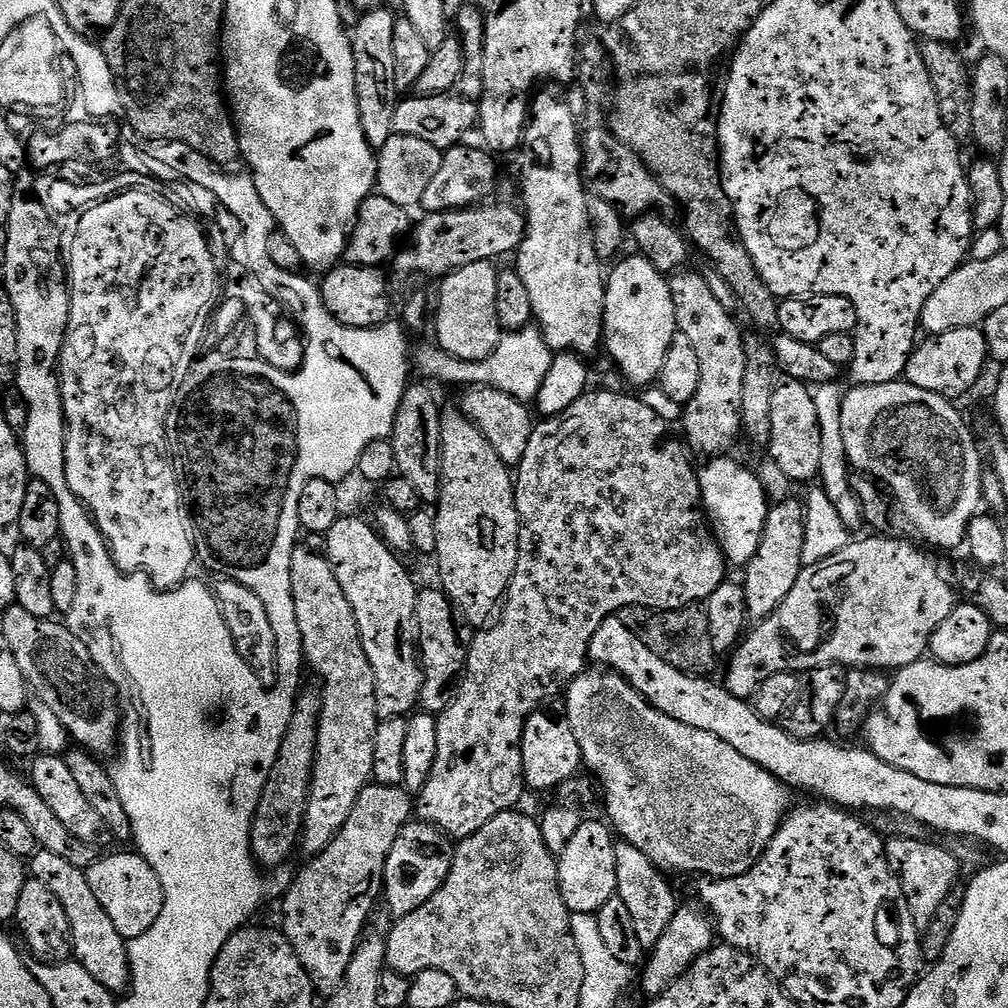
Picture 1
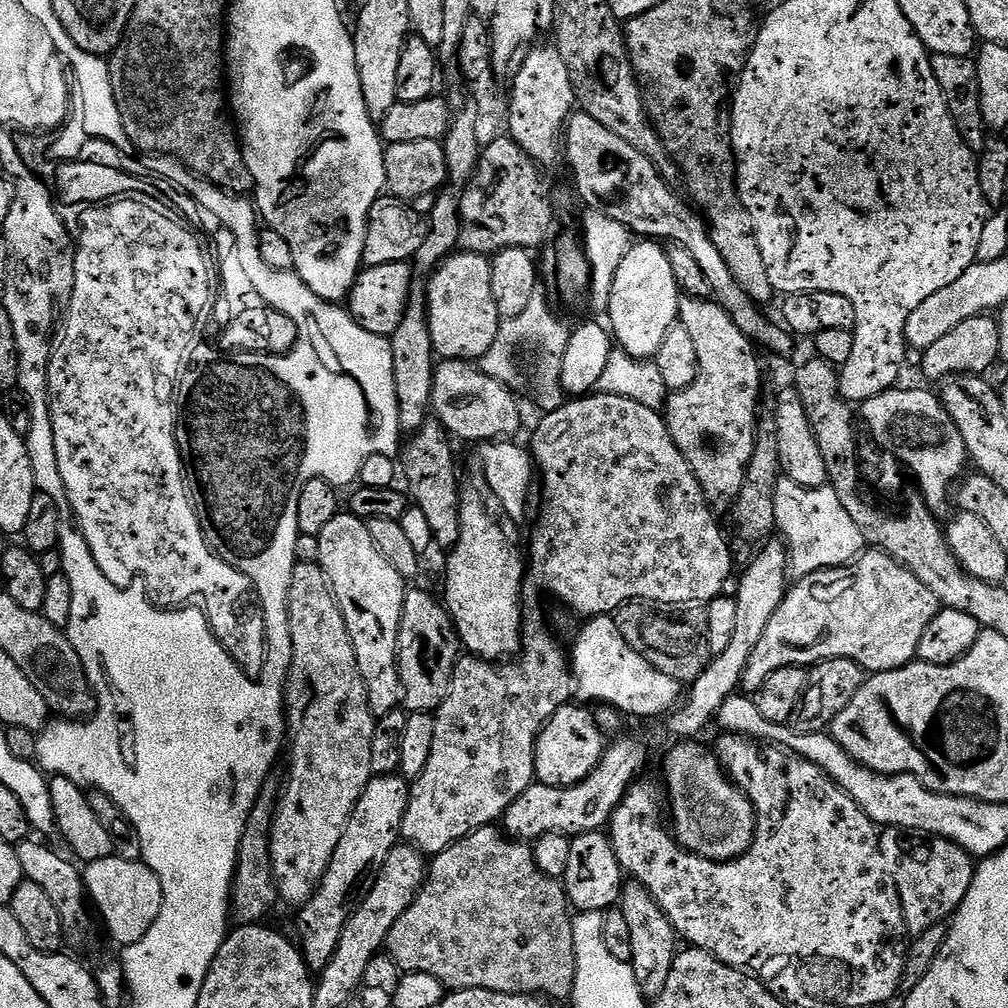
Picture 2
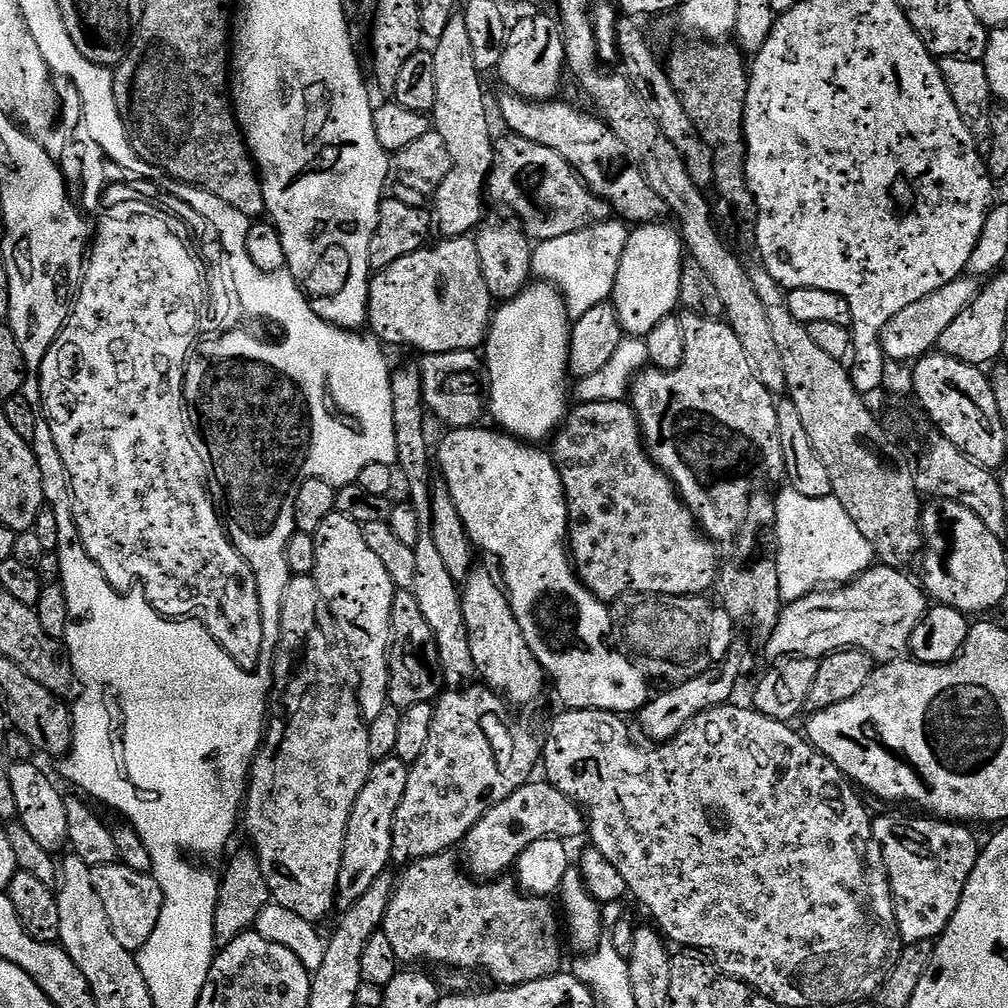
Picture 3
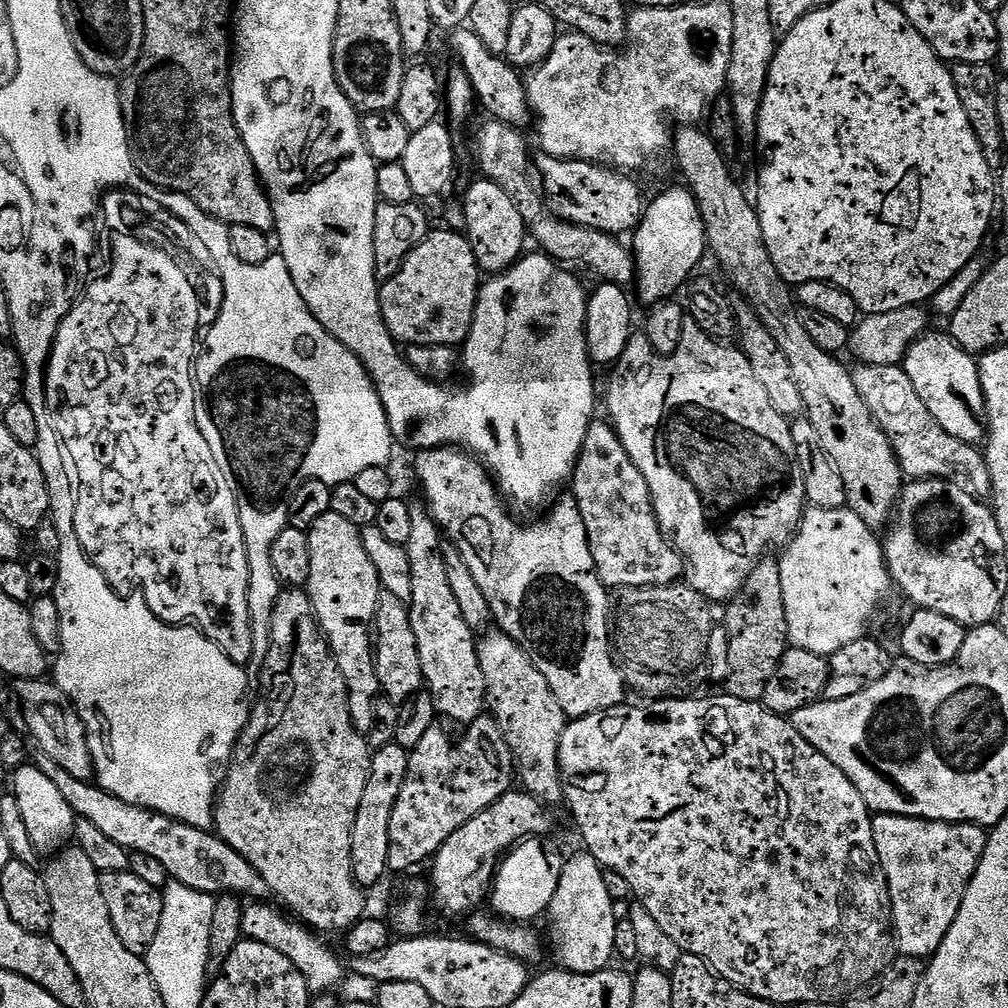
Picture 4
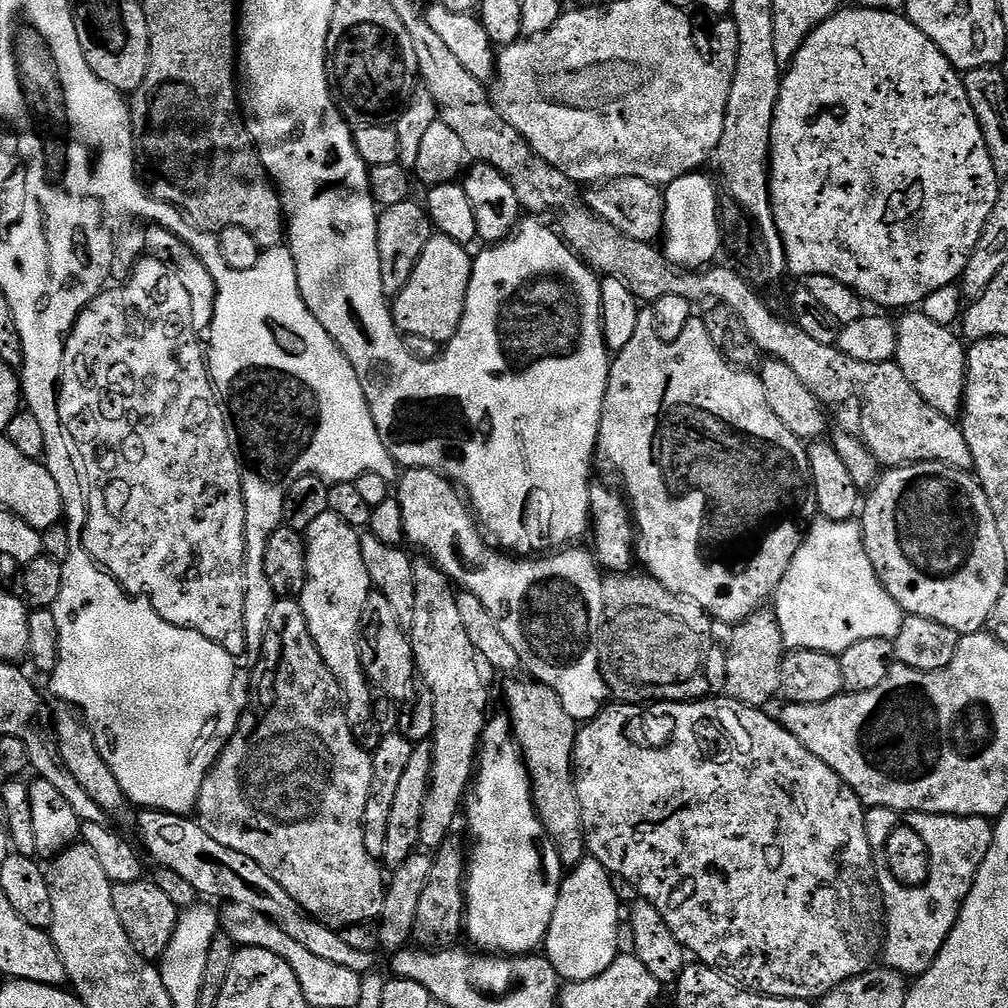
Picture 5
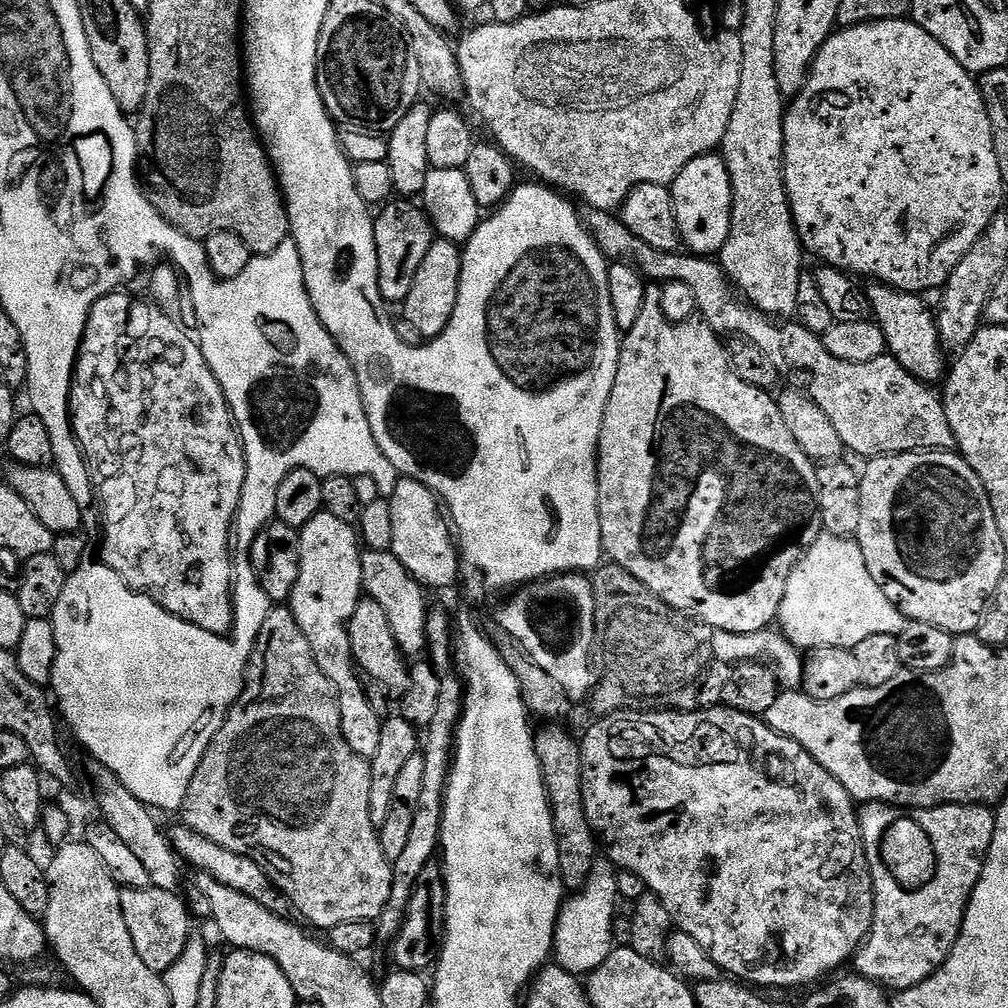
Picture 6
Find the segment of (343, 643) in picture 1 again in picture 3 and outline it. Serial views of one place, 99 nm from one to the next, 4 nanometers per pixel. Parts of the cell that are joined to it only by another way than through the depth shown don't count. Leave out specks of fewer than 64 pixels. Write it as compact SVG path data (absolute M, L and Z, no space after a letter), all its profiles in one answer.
M315 575L292 576L280 603L280 637L276 643L276 659L272 662L268 727L264 729L264 742L252 763L252 773L248 776L248 795L244 798L242 809L242 828L248 831L248 836L252 839L251 847L262 866L262 874L266 878L266 886L270 890L273 901L286 906L286 910L294 910L294 914L299 914L314 925L319 925L320 920L326 919L336 908L336 887L342 866L342 854L346 846L350 814L354 810L354 802L358 802L358 794L362 794L362 786L366 786L369 776L372 775L374 761L370 754L369 721L365 720L360 704L356 700L357 691L358 684L354 679L352 661L348 659L347 651L338 643L336 619L332 617L326 598L322 598L322 590L318 590Z

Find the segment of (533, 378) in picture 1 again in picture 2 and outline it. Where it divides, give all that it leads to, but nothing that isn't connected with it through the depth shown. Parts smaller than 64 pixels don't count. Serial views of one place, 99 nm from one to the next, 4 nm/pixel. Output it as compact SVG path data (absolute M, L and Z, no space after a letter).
M537 290L521 316L501 323L494 346L482 358L483 370L498 382L516 386L520 380L520 360L516 357L516 351L519 350L520 344L529 344L533 354L536 355L536 404L541 408L539 411L547 414L558 410L566 403L566 393L560 387L560 371L562 358L572 337L572 329L571 323L556 320L544 291Z

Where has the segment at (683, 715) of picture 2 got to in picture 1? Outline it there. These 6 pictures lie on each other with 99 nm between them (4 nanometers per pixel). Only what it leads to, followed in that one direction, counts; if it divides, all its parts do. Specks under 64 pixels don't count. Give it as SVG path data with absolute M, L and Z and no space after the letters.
M789 498L782 503L773 503L764 522L764 533L761 544L747 567L743 569L742 583L748 615L753 621L765 620L794 590L794 582L798 582L798 574L804 569L803 544L807 542L807 526L805 524L806 508L795 498Z

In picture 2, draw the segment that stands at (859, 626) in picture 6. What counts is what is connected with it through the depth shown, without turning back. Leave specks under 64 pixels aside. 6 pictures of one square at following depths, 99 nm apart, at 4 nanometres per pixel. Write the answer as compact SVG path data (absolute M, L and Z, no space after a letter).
M781 475L775 486L774 514L777 531L787 544L789 571L793 577L808 576L820 569L844 567L865 549L861 530L829 484L820 488L802 487Z

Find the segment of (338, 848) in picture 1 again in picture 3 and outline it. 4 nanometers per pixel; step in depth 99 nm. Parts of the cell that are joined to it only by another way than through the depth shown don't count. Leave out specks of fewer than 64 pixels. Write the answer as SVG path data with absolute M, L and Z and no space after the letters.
M395 754L373 763L372 775L366 786L362 786L362 794L358 794L358 802L354 802L354 810L350 814L336 887L337 909L343 910L358 902L358 898L374 886L378 877L385 875L387 868L384 867L392 860L394 818L398 814L398 806L402 806L402 794L406 794L408 770L409 765L400 761Z

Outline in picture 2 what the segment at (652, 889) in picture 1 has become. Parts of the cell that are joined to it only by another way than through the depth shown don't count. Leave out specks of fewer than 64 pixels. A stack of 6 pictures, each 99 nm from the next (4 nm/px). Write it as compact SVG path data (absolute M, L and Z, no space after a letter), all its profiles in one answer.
M629 879L625 883L618 901L618 911L626 914L626 923L630 925L631 965L638 978L638 986L646 998L655 998L662 994L666 986L666 978L670 978L672 963L678 951L678 937L670 918L658 906L658 902L650 894L646 886L639 881Z

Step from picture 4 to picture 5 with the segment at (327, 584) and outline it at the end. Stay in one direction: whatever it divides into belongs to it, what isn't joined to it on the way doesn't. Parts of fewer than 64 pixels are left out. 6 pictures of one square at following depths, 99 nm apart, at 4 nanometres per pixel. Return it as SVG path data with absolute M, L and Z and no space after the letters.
M323 512L316 521L310 522L306 533L308 577L298 597L310 638L314 638L318 654L322 654L326 666L339 682L348 719L356 730L373 719L374 701L373 685L360 660L360 626L368 594L373 591L366 562L362 562L360 537L357 529L342 522L333 512Z

